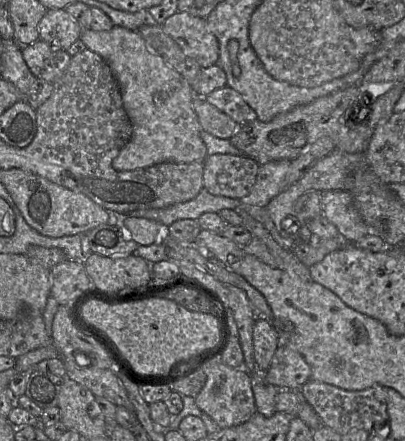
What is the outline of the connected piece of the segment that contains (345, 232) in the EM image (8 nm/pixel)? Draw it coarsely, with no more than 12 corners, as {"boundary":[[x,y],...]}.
{"boundary":[[348,190],[321,191],[322,214],[349,243],[370,235]]}

